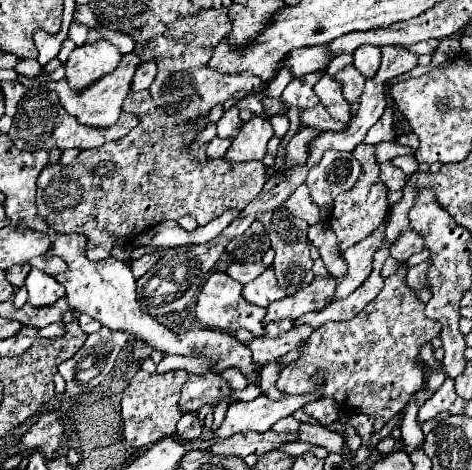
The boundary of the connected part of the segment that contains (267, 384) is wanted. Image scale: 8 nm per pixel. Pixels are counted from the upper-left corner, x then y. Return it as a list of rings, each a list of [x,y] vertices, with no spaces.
[[[279,359],[275,361],[269,361],[267,365],[263,365],[263,371],[261,371],[261,377],[259,377],[259,387],[261,387],[261,393],[271,397],[271,399],[281,399],[281,391],[275,389],[275,381],[281,373],[281,365],[279,365]]]

